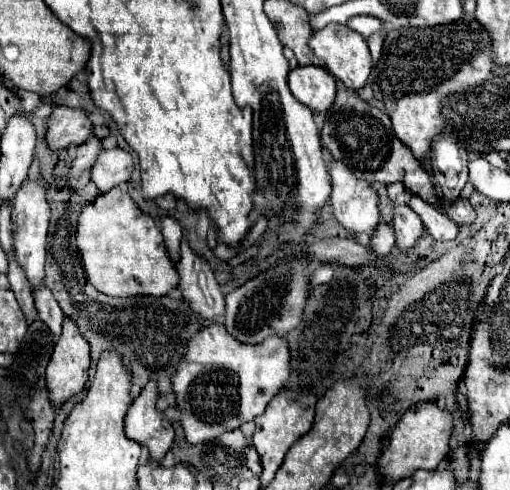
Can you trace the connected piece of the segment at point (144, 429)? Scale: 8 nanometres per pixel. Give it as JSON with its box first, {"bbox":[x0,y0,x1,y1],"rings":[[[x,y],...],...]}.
{"bbox":[125,384,173,460],"rings":[[[147,384],[139,398],[129,406],[125,416],[125,434],[133,442],[147,446],[151,460],[161,460],[173,444],[173,426],[167,422],[165,414],[155,408],[157,384]]]}

